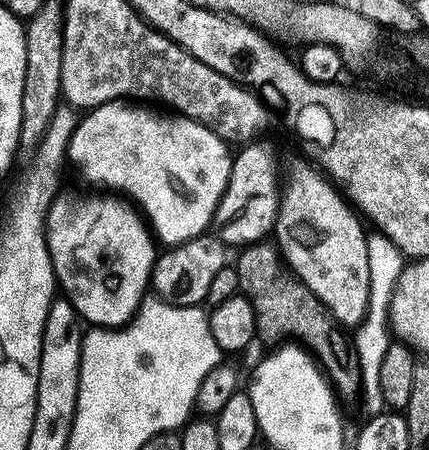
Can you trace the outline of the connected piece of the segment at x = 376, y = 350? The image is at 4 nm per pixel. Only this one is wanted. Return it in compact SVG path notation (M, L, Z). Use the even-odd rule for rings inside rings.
M379 233L373 234L369 238L368 252L370 253L370 305L364 322L355 332L354 346L362 373L362 403L365 403L372 410L370 412L380 413L386 407L380 384L382 381L382 361L386 357L386 349L390 349L390 345L394 342L392 302L401 273L404 272L406 266L406 259L393 243Z

